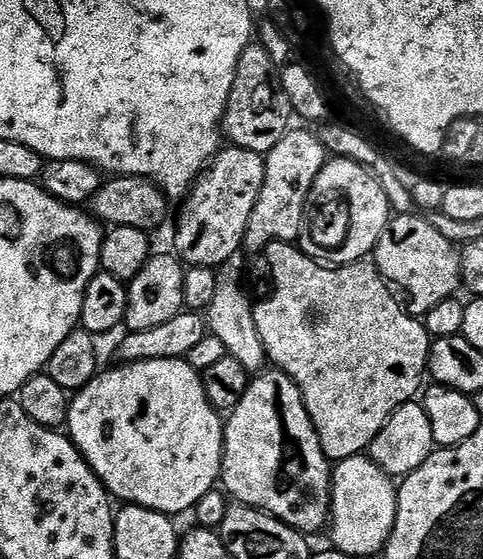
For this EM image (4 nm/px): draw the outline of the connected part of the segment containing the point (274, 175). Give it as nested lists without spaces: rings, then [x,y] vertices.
[[[292,130],[285,134],[285,138],[281,138],[281,142],[277,142],[277,146],[273,146],[271,152],[266,153],[265,159],[267,161],[265,182],[261,186],[257,206],[253,206],[253,214],[249,218],[249,226],[243,239],[243,248],[246,251],[259,253],[262,253],[274,240],[298,241],[299,232],[301,236],[305,228],[307,199],[311,193],[311,187],[317,182],[317,174],[321,174],[321,170],[326,166],[329,153],[327,147],[323,145],[322,140],[314,131],[298,132],[298,130]]]

